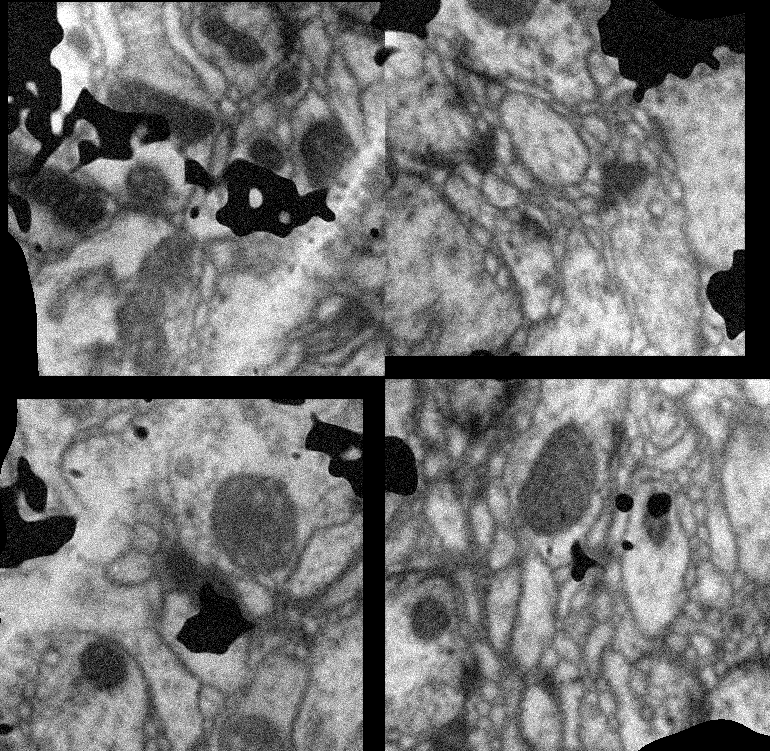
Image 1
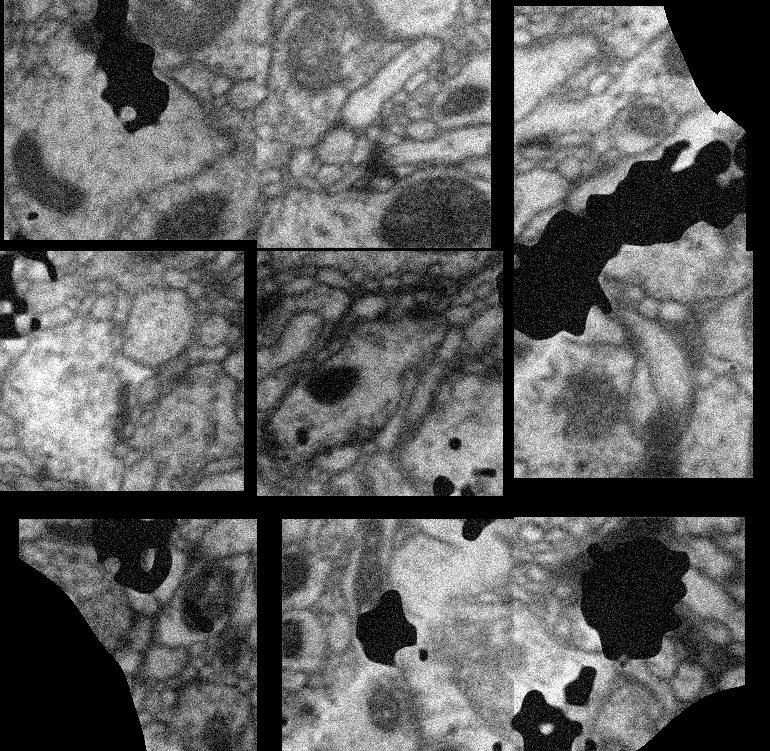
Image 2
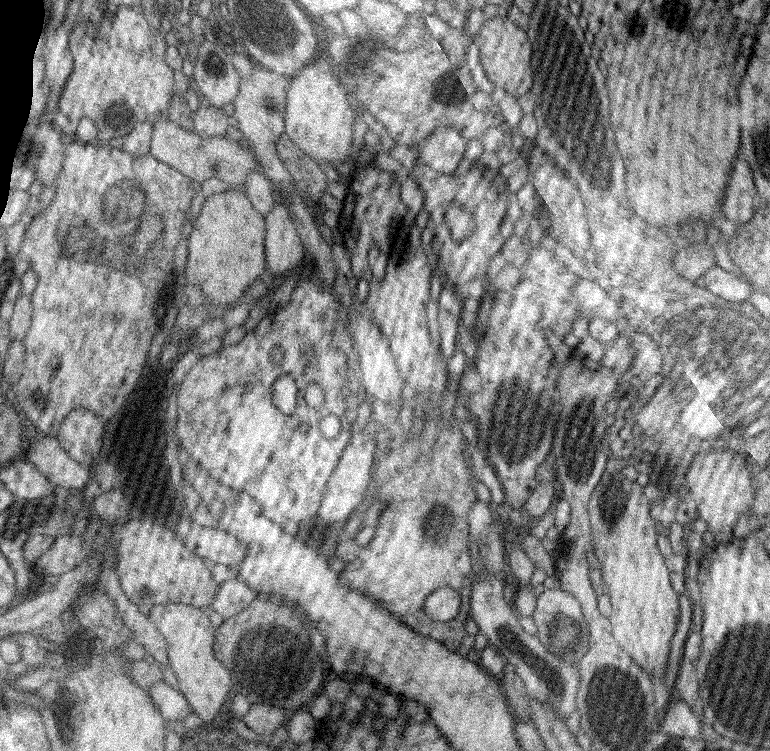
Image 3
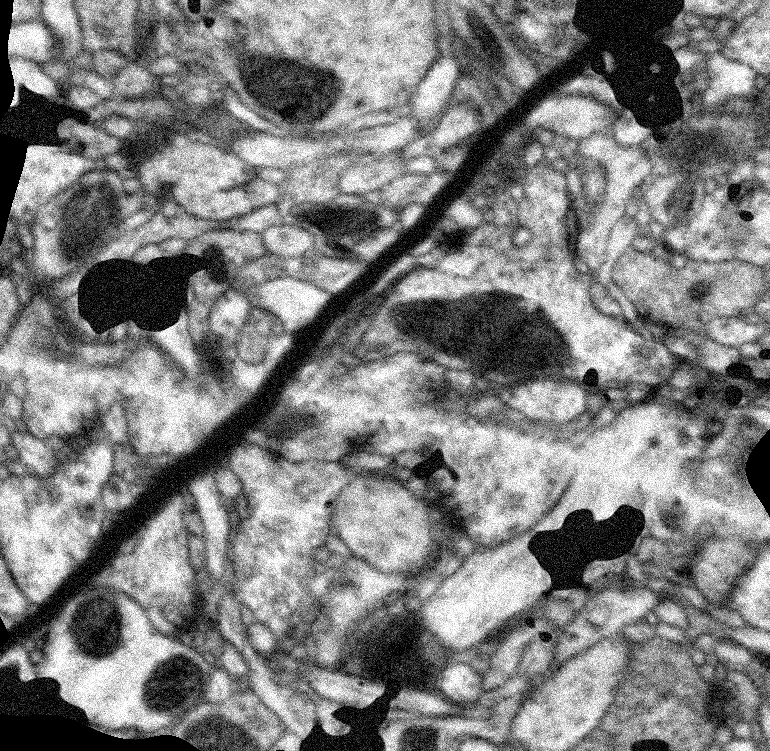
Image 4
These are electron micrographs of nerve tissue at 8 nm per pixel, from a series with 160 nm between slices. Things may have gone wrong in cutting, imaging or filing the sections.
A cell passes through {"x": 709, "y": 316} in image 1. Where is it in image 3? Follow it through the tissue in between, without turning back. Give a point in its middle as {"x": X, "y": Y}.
{"x": 694, "y": 261}

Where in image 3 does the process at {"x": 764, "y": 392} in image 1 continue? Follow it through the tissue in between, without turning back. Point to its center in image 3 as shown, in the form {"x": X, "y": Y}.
{"x": 722, "y": 282}

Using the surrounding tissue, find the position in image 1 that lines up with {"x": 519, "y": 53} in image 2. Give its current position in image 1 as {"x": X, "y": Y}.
{"x": 683, "y": 644}

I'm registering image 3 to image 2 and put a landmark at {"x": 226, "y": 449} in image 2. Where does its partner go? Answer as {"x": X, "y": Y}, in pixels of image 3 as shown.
{"x": 369, "y": 111}

